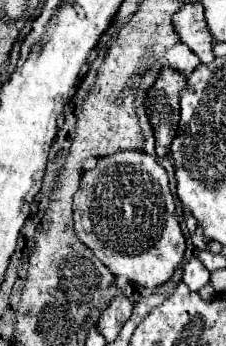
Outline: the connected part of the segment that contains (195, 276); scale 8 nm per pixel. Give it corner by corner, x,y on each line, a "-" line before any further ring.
191,258
189,262
185,262
185,266
183,266
183,282
191,290
199,290
201,286
205,286
209,282
209,270
205,270
205,266
201,266
199,258

